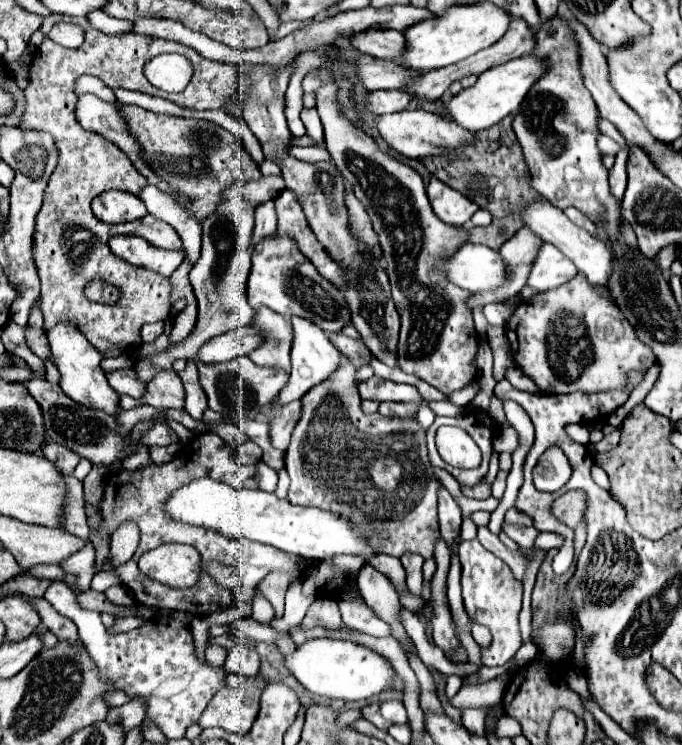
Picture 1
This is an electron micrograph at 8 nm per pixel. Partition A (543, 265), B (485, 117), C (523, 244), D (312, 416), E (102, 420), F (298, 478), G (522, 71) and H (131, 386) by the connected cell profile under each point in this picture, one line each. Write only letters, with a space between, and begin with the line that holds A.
A
B G
C
D F
E
H

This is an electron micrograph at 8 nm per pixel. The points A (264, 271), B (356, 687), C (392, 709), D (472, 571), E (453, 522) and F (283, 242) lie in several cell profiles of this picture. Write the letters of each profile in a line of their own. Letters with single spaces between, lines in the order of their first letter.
A F
B
C
D
E

